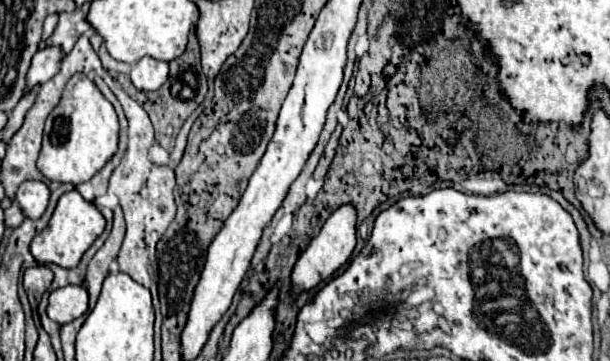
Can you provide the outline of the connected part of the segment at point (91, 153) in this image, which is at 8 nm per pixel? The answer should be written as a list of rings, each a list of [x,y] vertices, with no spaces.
[[[75,74],[65,86],[61,102],[47,116],[37,168],[49,180],[73,184],[87,182],[117,152],[117,140],[119,122],[113,104],[99,92],[93,80],[89,80],[85,74]]]

